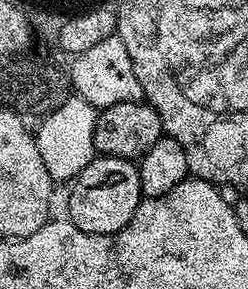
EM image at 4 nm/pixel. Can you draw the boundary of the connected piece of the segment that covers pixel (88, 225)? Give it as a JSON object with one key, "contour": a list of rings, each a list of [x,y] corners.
{"contour":[[[94,156],[77,177],[72,179],[73,191],[69,194],[68,221],[74,222],[83,232],[114,234],[135,216],[143,201],[141,172],[136,161],[127,158]]]}

